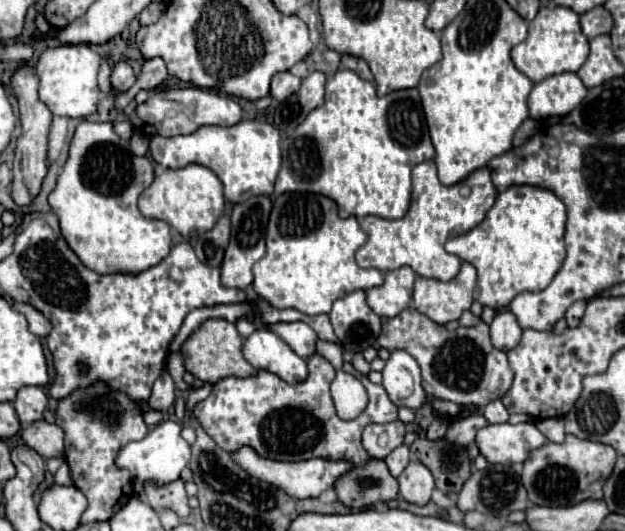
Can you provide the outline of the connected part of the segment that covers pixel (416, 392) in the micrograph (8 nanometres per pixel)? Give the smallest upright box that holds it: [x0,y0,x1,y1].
[382,351,426,411]

